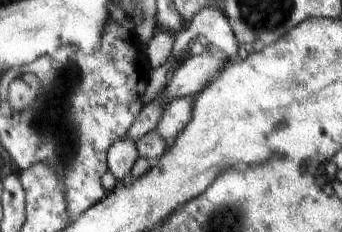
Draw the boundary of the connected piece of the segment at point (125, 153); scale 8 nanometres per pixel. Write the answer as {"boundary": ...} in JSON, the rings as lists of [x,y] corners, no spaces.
{"boundary":[[[128,136],[119,140],[107,152],[108,170],[112,172],[117,184],[127,181],[126,176],[130,175],[139,154],[136,142],[132,142]]]}

